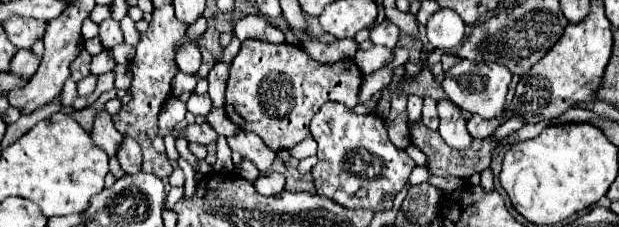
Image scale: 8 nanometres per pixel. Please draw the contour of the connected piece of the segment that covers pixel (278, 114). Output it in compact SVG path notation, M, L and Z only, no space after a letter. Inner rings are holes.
M258 39L242 41L240 53L234 57L230 65L230 79L226 87L226 115L238 129L254 131L270 149L290 149L292 145L300 143L304 137L310 135L310 119L326 101L338 101L342 105L354 107L358 105L358 91L362 85L362 71L354 63L354 59L342 59L332 65L322 65L308 57L308 53L298 45L272 45Z

